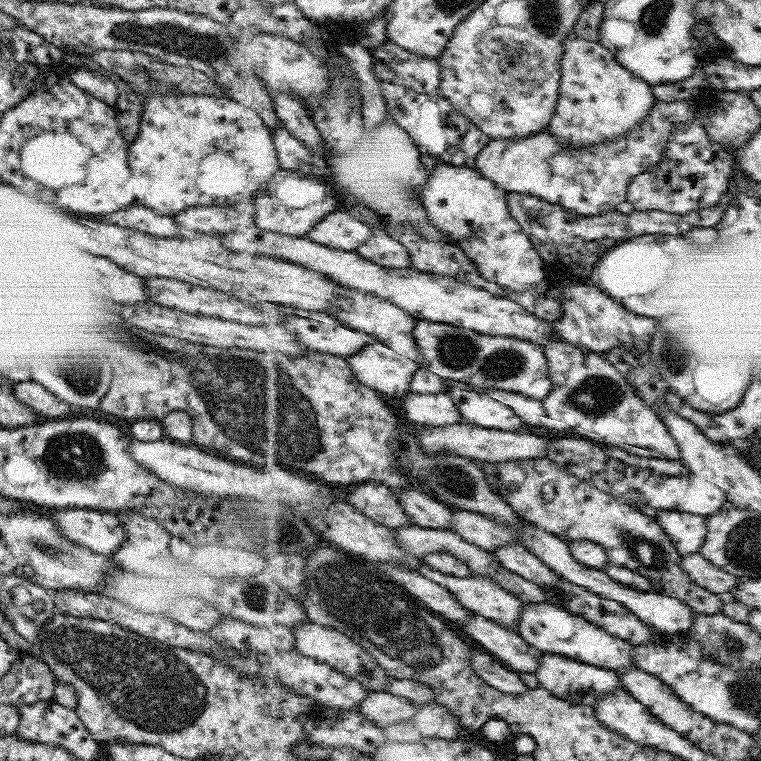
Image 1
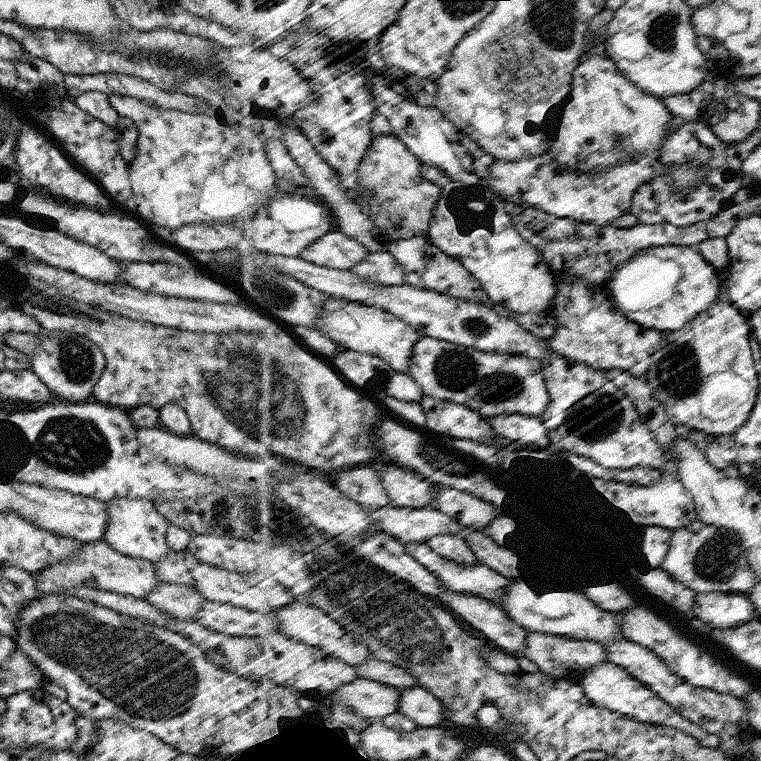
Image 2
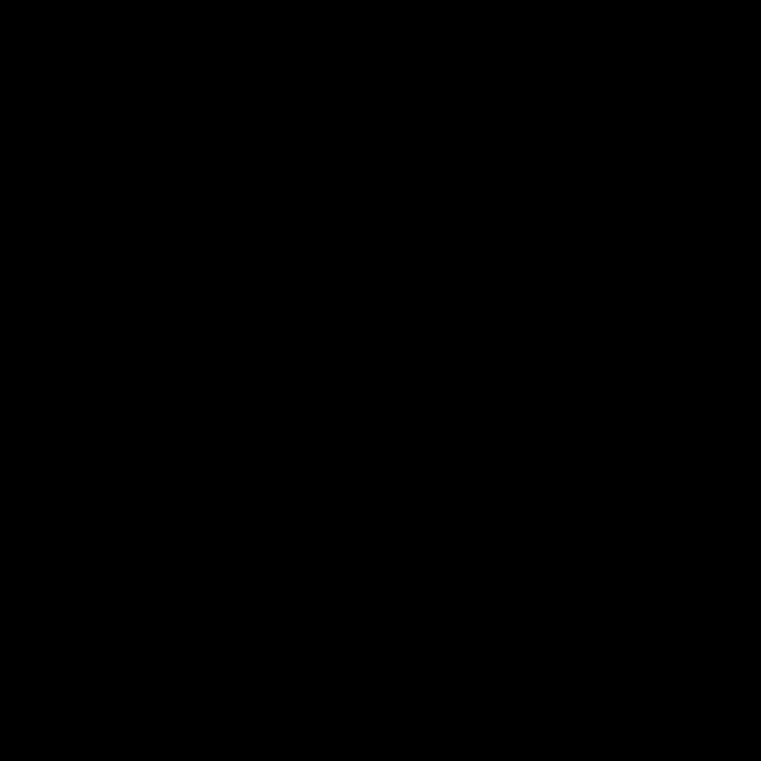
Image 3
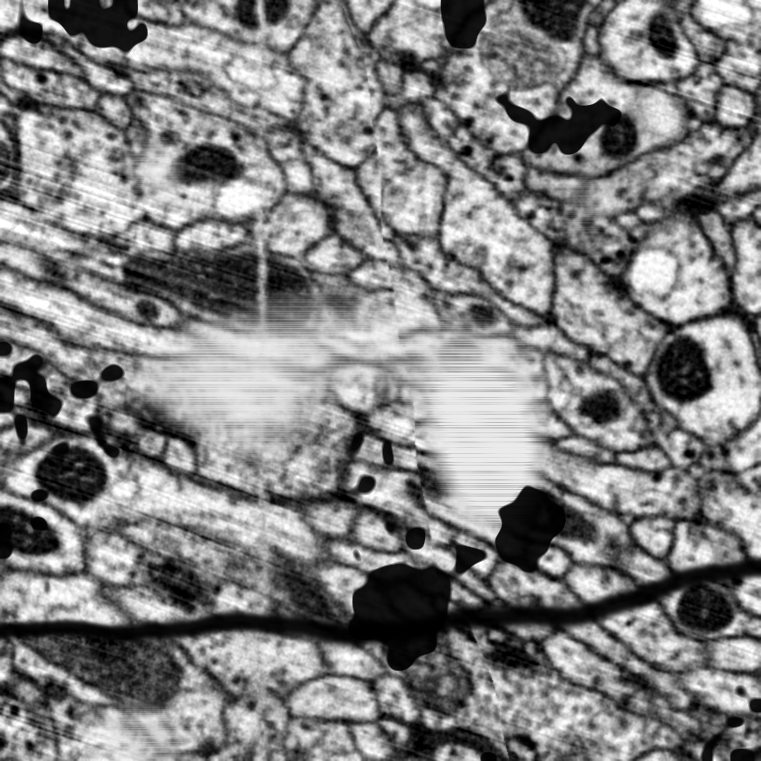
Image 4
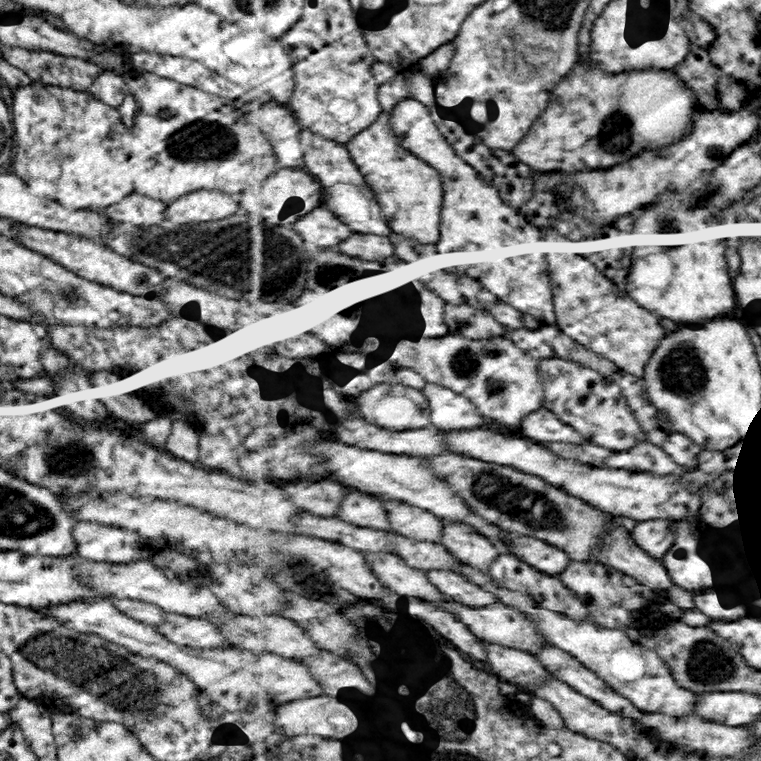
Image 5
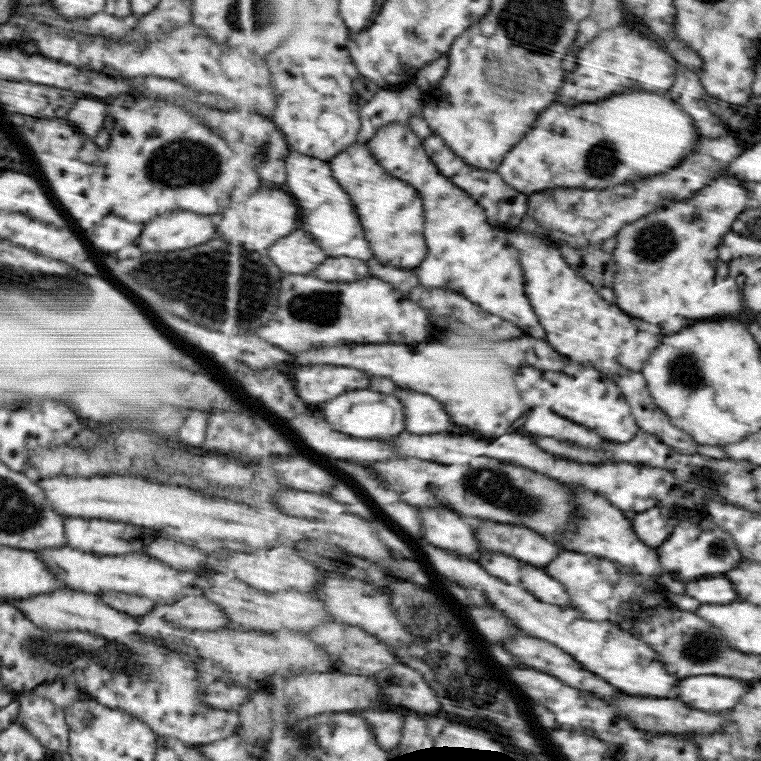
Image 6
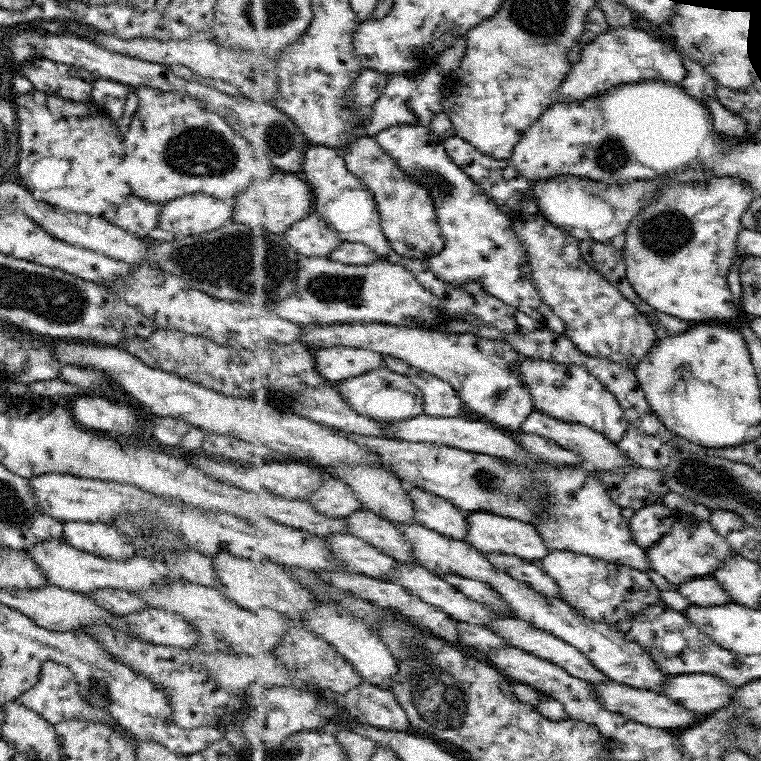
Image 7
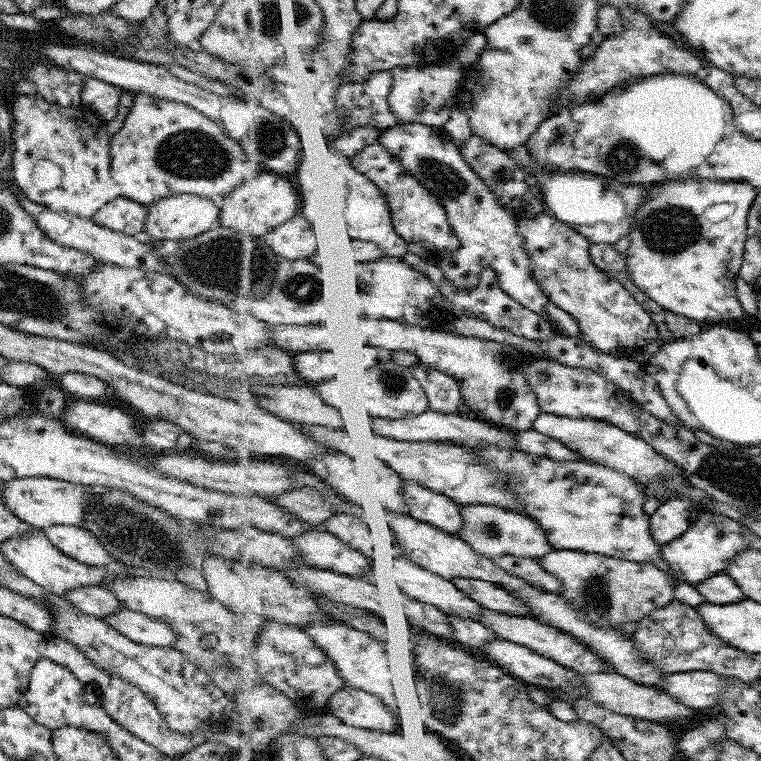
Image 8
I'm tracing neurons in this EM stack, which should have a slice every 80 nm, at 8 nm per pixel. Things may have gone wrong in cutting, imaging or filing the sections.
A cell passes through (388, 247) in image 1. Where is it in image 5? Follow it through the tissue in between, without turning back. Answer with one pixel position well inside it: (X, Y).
(360, 247)

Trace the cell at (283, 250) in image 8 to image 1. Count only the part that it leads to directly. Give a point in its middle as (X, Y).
(341, 230)

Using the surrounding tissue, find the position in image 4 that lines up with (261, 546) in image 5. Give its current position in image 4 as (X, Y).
(264, 567)

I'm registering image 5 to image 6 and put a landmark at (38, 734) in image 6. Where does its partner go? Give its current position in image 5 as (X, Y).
(29, 750)

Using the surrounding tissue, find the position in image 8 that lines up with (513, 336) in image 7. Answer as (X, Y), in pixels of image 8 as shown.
(523, 334)

